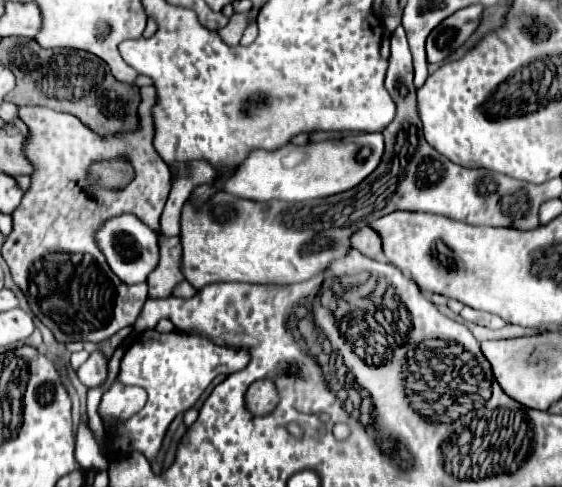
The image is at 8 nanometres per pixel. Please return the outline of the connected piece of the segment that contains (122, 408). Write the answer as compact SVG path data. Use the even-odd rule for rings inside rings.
M116 378L102 396L98 414L106 426L109 420L127 420L133 416L133 412L139 412L143 406L145 406L145 390L137 386L125 386Z

